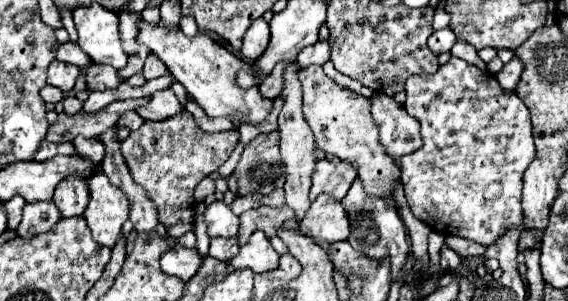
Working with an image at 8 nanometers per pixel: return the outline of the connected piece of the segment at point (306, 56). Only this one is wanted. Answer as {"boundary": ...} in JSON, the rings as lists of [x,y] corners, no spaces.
{"boundary":[[[324,40],[324,42],[316,42],[316,44],[312,44],[312,46],[308,46],[308,48],[304,48],[302,52],[300,52],[300,56],[296,58],[296,64],[300,66],[300,68],[306,68],[306,66],[312,66],[312,64],[324,64],[324,62],[328,62],[328,58],[330,58],[330,46],[328,46],[328,42]]]}

